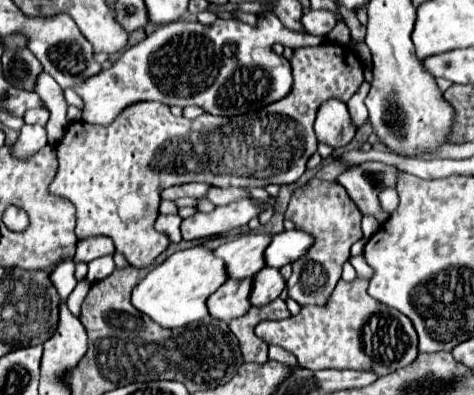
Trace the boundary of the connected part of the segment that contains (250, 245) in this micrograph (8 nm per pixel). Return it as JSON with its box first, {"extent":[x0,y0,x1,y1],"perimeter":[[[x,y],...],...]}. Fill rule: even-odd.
{"extent":[213,235,271,279],"perimeter":[[[243,235],[219,245],[213,253],[225,261],[229,279],[245,279],[265,267],[263,251],[269,241],[271,235]]]}

